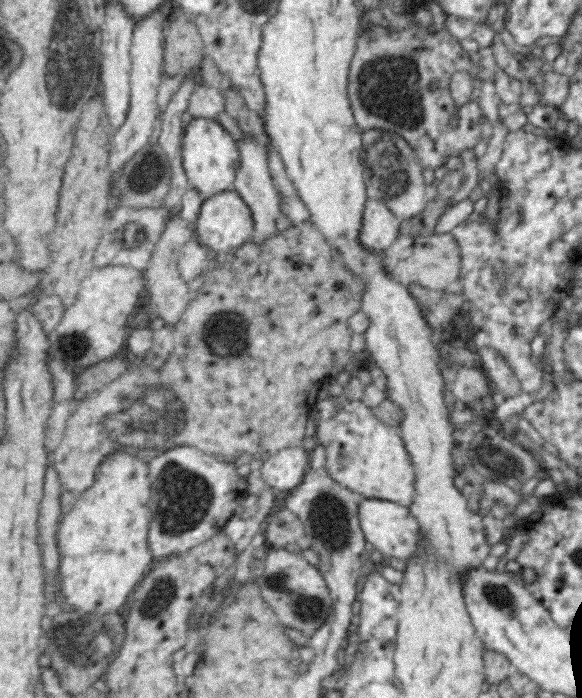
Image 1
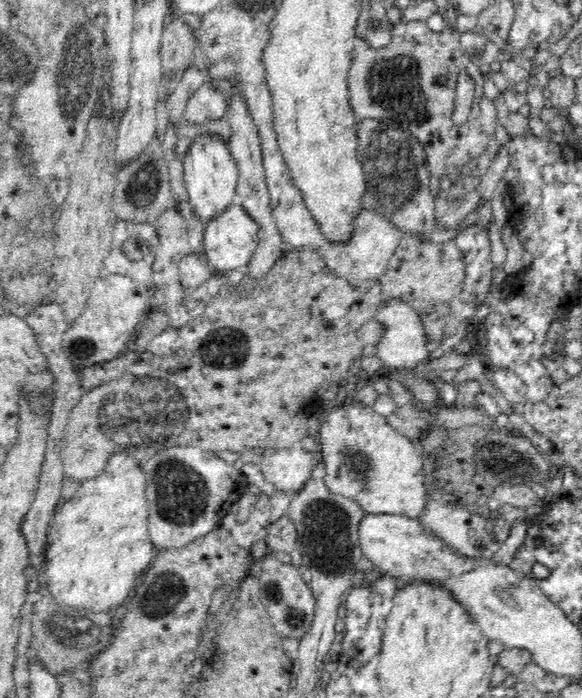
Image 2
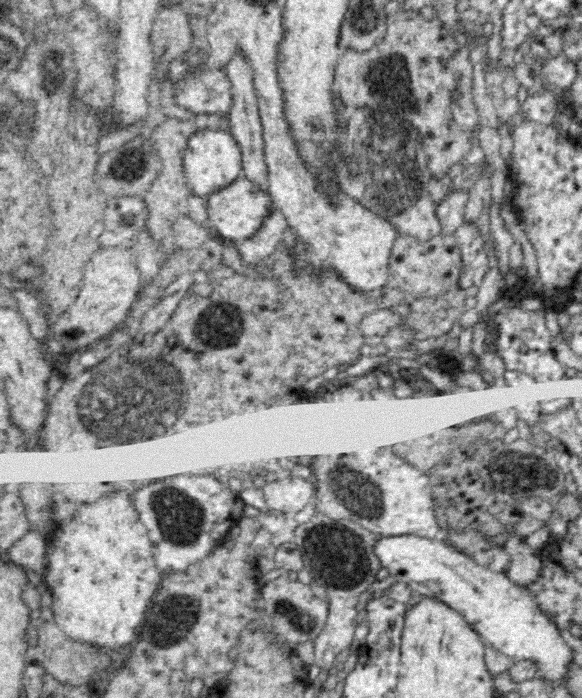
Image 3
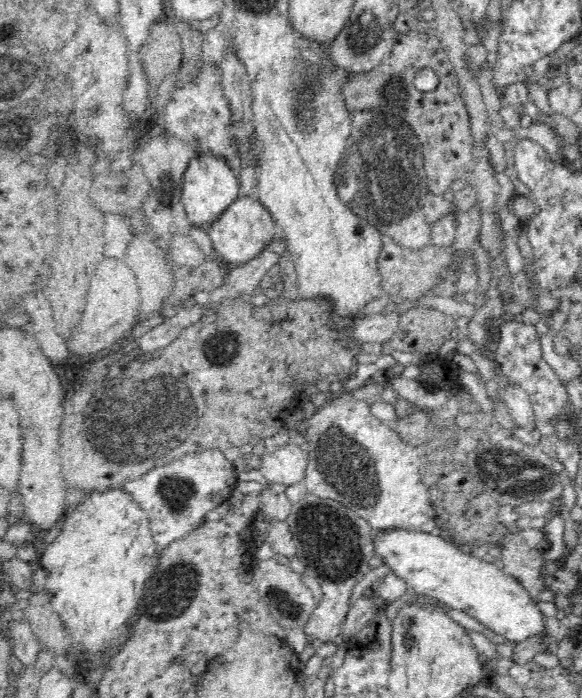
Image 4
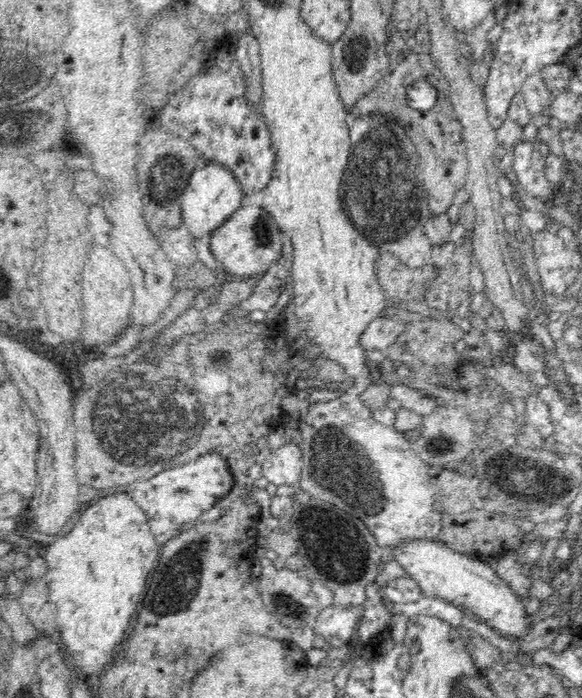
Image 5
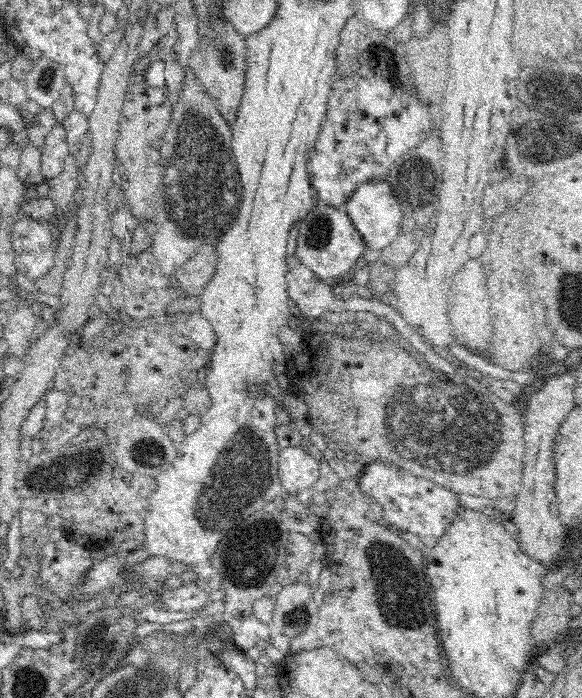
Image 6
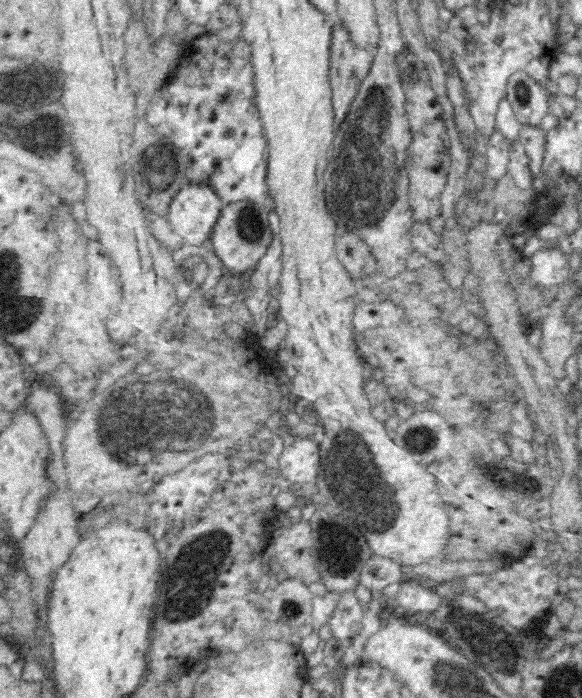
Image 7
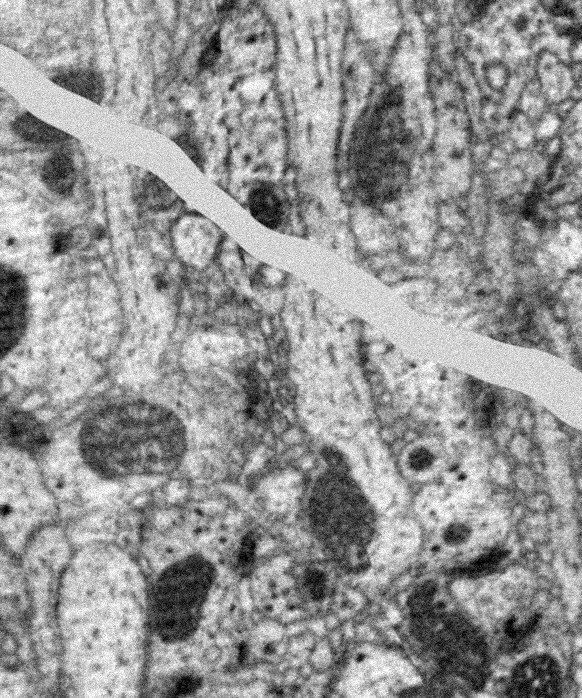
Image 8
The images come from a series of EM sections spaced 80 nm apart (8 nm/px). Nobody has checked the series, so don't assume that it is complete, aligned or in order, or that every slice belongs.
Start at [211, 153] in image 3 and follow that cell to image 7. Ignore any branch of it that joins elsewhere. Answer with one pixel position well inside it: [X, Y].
[194, 211]

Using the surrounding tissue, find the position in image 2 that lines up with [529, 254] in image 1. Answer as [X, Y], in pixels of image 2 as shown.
[541, 263]

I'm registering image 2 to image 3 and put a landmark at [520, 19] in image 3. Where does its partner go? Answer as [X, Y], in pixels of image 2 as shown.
[523, 41]

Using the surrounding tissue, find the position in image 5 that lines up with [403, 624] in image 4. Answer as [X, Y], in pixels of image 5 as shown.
[412, 626]

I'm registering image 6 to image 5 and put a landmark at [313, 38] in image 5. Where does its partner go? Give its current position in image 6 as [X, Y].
[271, 39]

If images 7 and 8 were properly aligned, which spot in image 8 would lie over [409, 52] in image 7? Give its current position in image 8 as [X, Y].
[428, 36]

